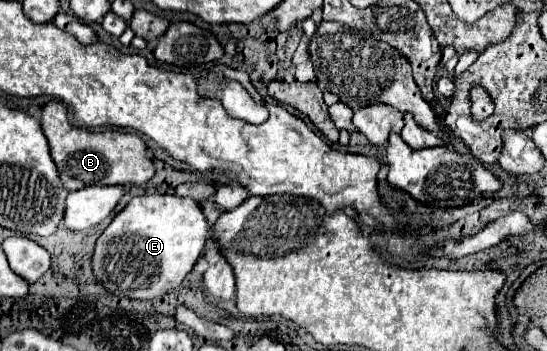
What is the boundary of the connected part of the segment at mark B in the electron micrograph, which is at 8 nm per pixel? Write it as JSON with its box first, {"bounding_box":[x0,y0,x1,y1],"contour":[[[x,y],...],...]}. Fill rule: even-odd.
{"bounding_box":[42,101,154,191],"contour":[[[50,101],[42,107],[42,129],[50,143],[52,159],[68,191],[90,185],[140,185],[152,179],[154,163],[146,155],[146,143],[128,131],[88,131],[68,119],[68,107],[62,101]]]}

